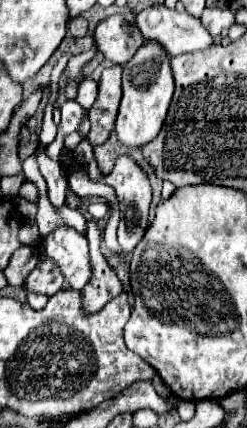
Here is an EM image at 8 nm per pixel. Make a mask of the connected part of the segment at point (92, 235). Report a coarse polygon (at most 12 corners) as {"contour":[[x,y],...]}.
{"contour":[[87,223],[93,277],[83,313],[99,313],[123,287],[101,255],[101,229]]}

